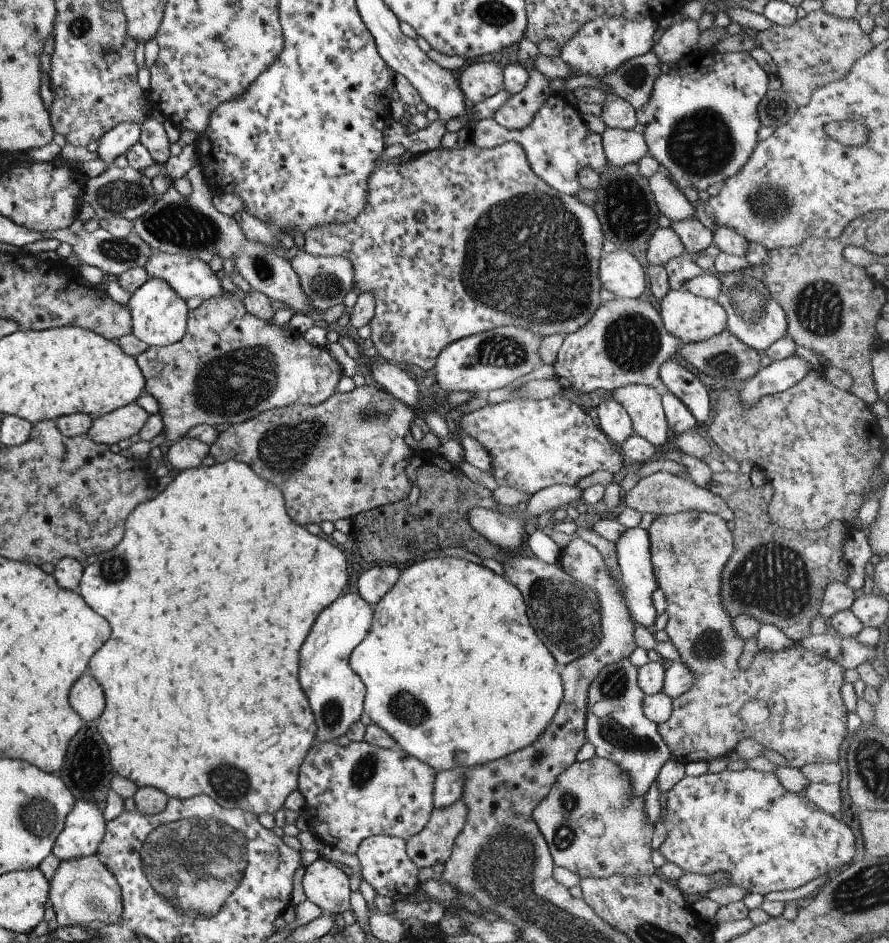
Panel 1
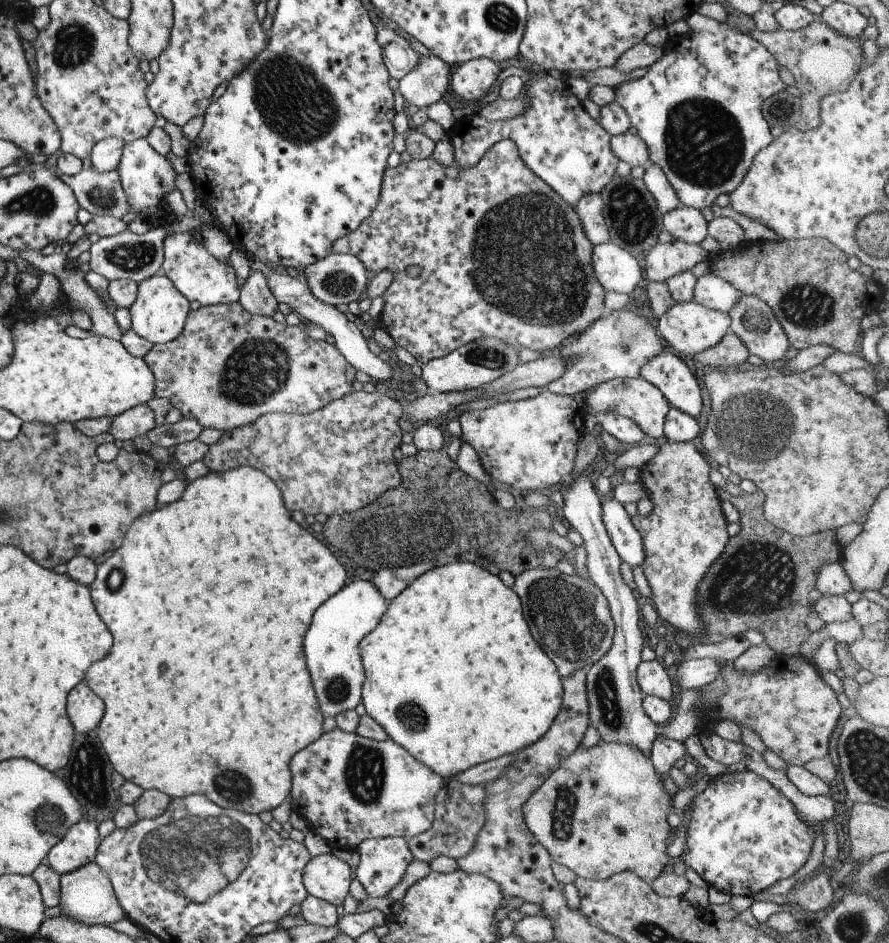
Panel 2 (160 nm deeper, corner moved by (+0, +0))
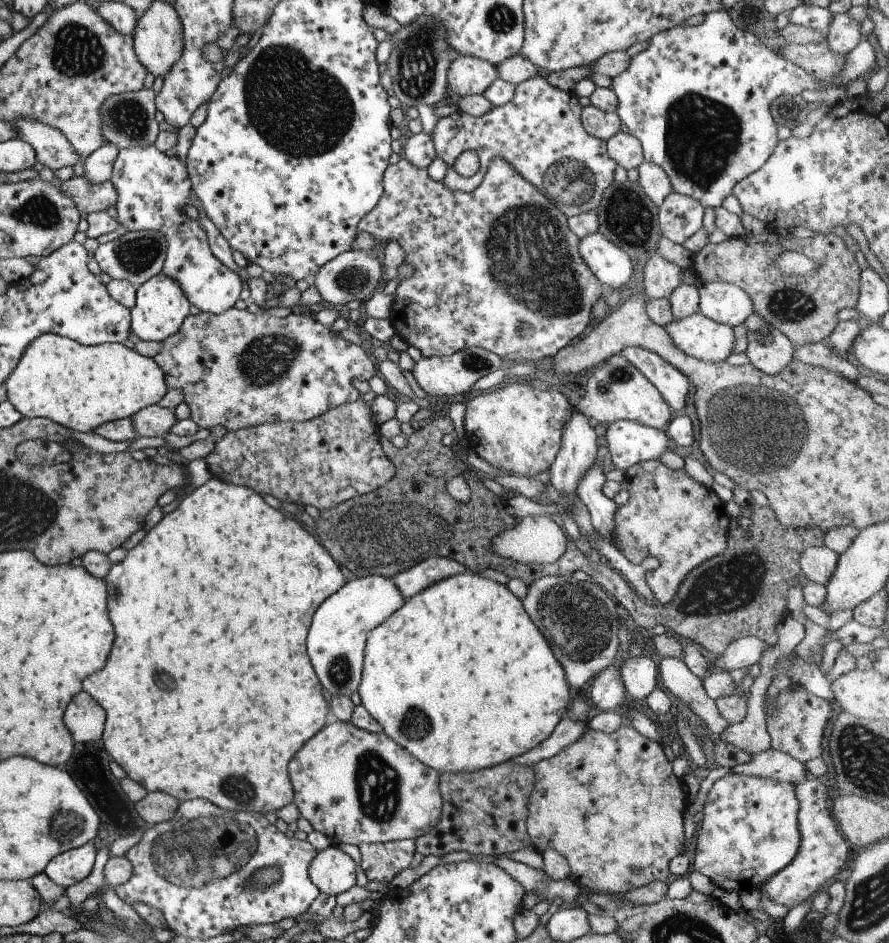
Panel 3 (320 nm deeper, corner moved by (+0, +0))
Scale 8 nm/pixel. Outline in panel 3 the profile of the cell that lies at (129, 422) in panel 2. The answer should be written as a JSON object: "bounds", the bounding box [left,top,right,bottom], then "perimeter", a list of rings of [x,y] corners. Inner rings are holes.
{"bounds":[131,404,177,437],"perimeter":[[[159,404],[142,408],[131,416],[132,425],[137,437],[163,436],[170,432],[172,424],[177,421],[172,408],[165,408]]]}

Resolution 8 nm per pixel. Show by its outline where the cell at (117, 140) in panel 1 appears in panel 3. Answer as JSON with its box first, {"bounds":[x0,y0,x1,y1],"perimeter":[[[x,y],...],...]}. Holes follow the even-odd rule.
{"bounds":[81,143,118,185],"perimeter":[[[109,143],[96,148],[88,157],[81,160],[82,176],[92,185],[101,184],[110,180],[112,164],[117,156],[118,148]]]}

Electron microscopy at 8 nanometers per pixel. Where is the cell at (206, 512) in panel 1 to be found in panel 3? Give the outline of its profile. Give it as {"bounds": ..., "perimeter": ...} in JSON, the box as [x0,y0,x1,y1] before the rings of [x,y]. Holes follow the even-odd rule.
{"bounds":[82,478,346,815],"perimeter":[[[211,478],[185,495],[171,512],[162,516],[144,538],[127,551],[122,562],[111,564],[103,580],[115,640],[107,662],[101,670],[83,679],[82,690],[97,702],[107,716],[99,744],[109,758],[146,792],[166,792],[178,801],[205,798],[223,810],[262,815],[291,803],[293,789],[287,764],[297,748],[301,748],[305,740],[325,726],[327,716],[328,702],[323,698],[322,686],[319,686],[305,654],[305,636],[315,608],[325,598],[335,594],[346,581],[331,556],[305,528],[301,528],[295,517],[268,506],[261,494],[251,487]]]}

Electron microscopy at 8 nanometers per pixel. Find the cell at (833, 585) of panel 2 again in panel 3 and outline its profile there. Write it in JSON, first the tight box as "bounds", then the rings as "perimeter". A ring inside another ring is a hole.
{"bounds":[798,545,838,586],"perimeter":[[[823,545],[805,547],[798,558],[802,580],[813,581],[824,586],[834,571],[837,559],[838,554]]]}

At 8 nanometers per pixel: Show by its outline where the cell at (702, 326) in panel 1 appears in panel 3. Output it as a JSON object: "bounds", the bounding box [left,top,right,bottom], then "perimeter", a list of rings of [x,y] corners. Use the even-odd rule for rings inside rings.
{"bounds":[663,313,734,363],"perimeter":[[[693,313],[663,327],[672,343],[689,356],[700,361],[718,363],[733,353],[734,329],[713,322],[701,313]]]}

